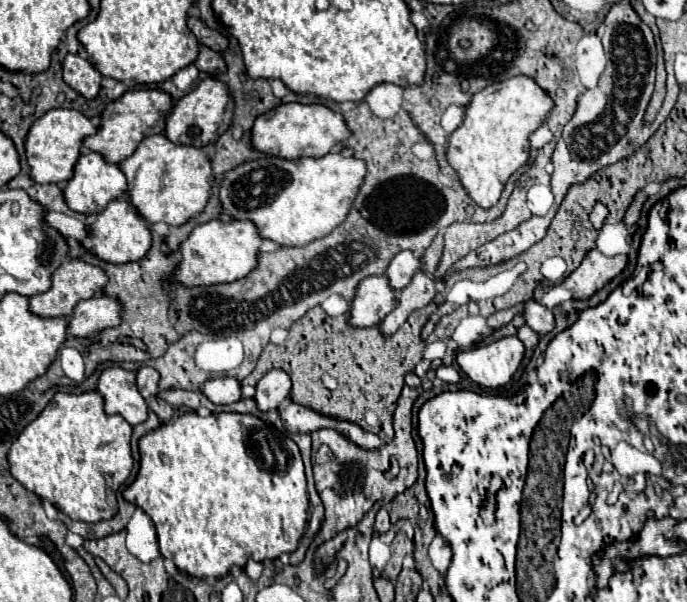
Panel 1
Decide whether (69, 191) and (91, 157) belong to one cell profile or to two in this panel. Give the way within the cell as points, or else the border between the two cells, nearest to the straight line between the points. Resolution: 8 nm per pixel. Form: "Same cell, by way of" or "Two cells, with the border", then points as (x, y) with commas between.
Same cell, by way of (74, 186), (77, 174), (90, 169), (95, 160)

